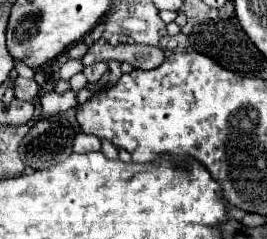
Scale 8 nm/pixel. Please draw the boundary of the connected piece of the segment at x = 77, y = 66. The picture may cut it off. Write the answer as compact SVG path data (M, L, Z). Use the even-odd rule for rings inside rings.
M67 60L63 66L61 66L61 78L65 78L65 80L69 80L71 76L75 76L77 72L81 72L83 70L83 62L81 60Z

